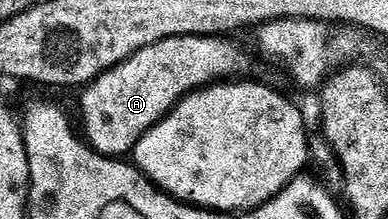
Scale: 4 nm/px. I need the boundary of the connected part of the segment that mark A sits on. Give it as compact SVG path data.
M218 36L166 38L138 50L118 66L103 72L97 80L90 81L79 93L80 120L84 123L82 136L88 147L103 156L127 157L127 152L129 155L136 143L191 92L251 73L248 71L252 60L247 50L230 41Z

